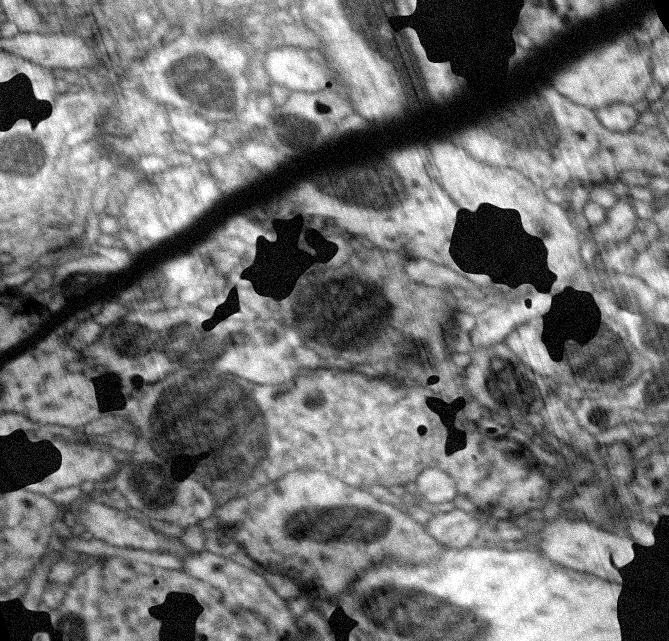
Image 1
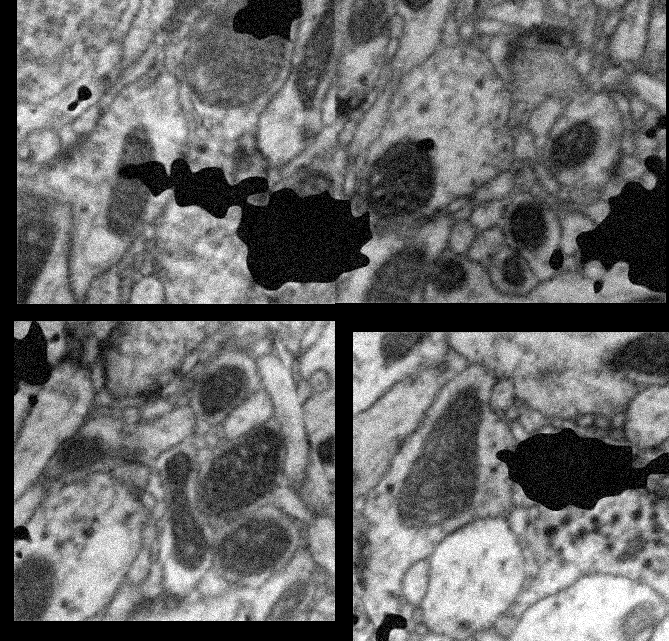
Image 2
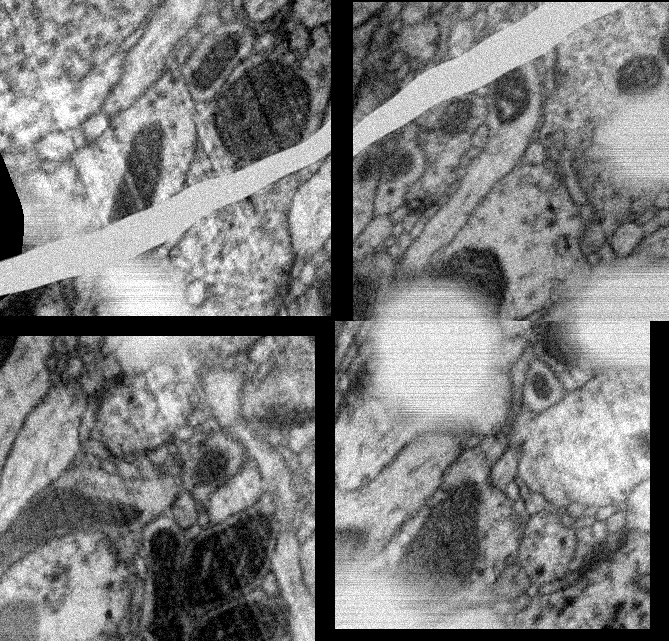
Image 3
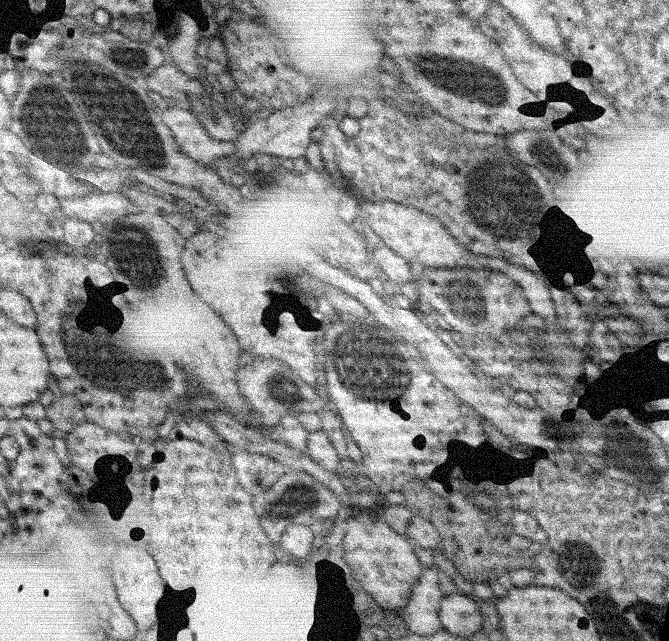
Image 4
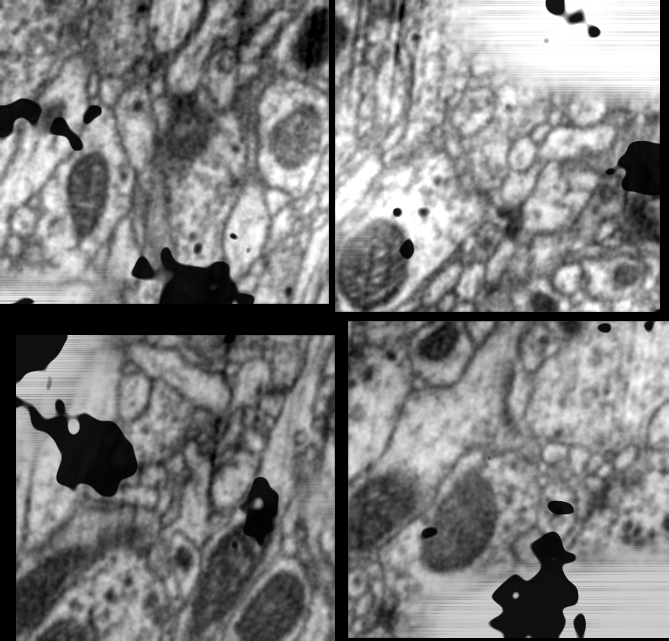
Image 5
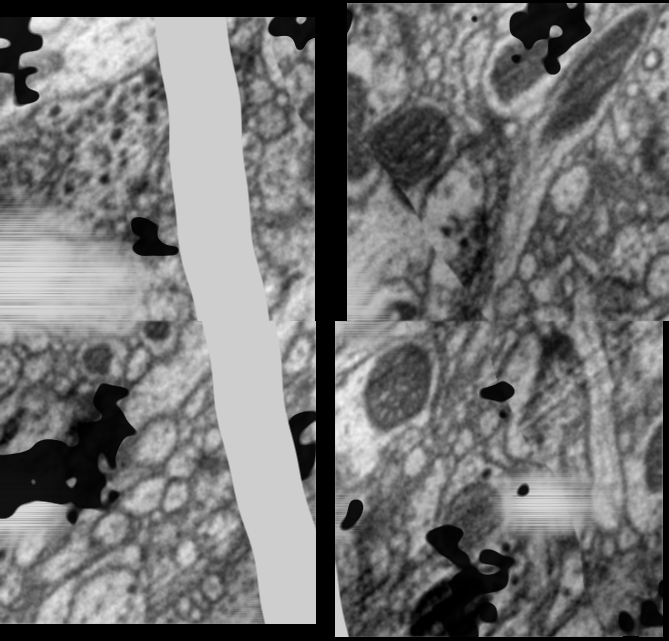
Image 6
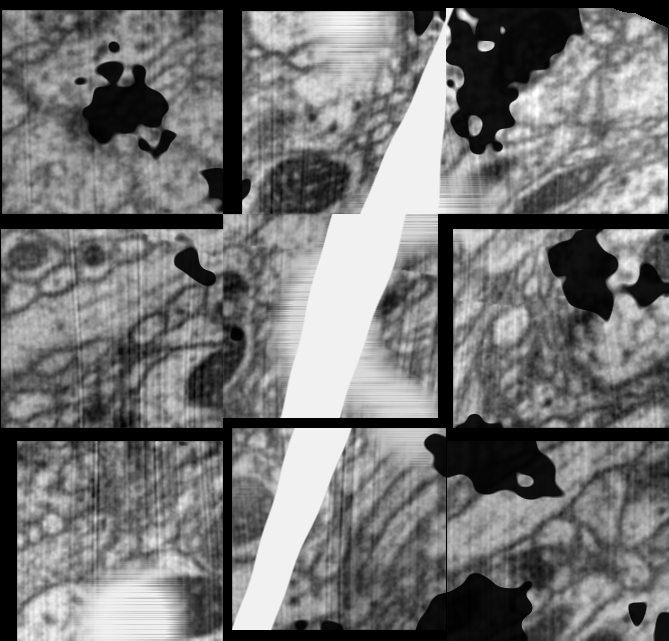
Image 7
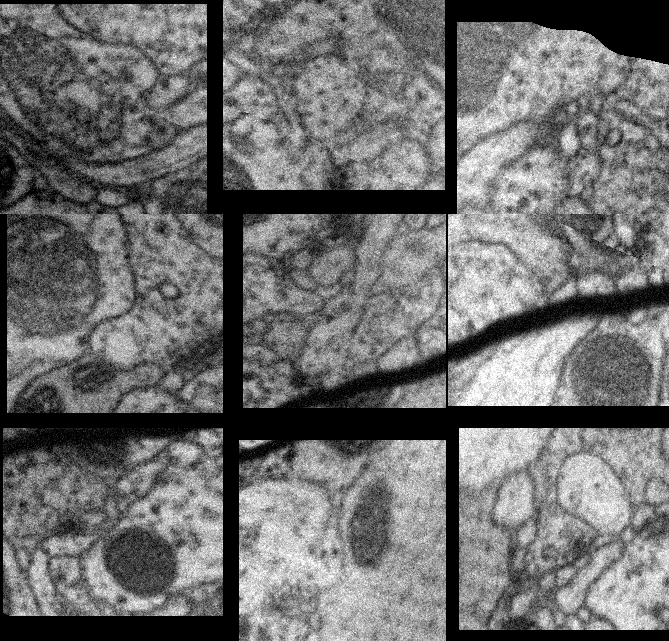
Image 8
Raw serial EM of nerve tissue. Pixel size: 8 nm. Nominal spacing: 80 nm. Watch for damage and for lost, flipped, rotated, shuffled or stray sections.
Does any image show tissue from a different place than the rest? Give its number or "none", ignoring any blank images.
8

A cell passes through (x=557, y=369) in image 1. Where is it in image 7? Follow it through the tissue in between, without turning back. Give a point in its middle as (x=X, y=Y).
(x=511, y=324)

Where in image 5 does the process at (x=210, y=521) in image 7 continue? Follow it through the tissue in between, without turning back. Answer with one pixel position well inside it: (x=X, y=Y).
(x=294, y=121)

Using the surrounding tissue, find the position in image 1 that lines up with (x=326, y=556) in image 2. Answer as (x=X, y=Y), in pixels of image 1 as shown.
(x=616, y=235)

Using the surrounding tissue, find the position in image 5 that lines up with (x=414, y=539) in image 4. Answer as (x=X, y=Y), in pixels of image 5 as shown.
(x=531, y=166)

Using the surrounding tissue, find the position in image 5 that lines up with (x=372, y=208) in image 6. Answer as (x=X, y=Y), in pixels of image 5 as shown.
(x=456, y=458)

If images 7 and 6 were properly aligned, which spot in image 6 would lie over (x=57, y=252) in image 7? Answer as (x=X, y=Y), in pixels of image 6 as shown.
(x=125, y=337)

